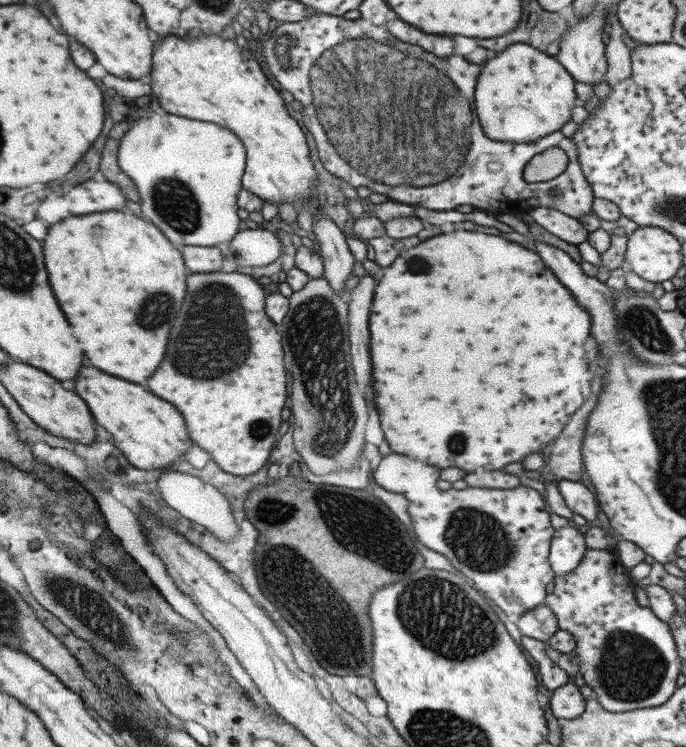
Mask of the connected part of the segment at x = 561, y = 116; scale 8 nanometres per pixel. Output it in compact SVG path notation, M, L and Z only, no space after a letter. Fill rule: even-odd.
M524 42L512 44L488 60L480 72L475 86L475 112L483 129L483 134L492 140L526 144L536 142L550 134L561 132L563 126L572 119L572 109L576 106L576 83L573 76L560 64L558 59Z

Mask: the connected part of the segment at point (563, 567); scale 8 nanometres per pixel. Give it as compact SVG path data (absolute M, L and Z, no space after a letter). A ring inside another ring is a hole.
M563 527L554 530L550 540L549 562L555 577L570 575L580 564L586 554L584 534L574 527Z

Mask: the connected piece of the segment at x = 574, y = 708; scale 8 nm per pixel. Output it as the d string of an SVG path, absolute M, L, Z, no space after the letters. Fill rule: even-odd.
M570 682L553 690L550 709L556 719L575 720L586 711L586 702L587 699L582 695L580 687Z

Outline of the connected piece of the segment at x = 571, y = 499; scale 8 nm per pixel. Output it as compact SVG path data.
M563 479L557 486L568 508L574 514L583 516L587 521L598 518L601 508L596 500L596 494L587 484Z

